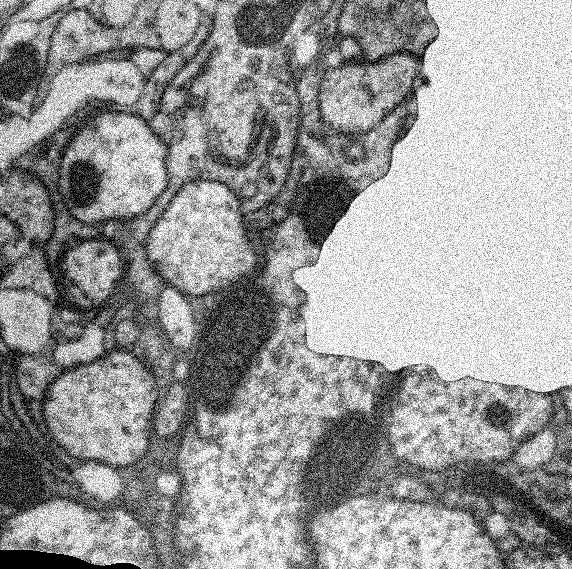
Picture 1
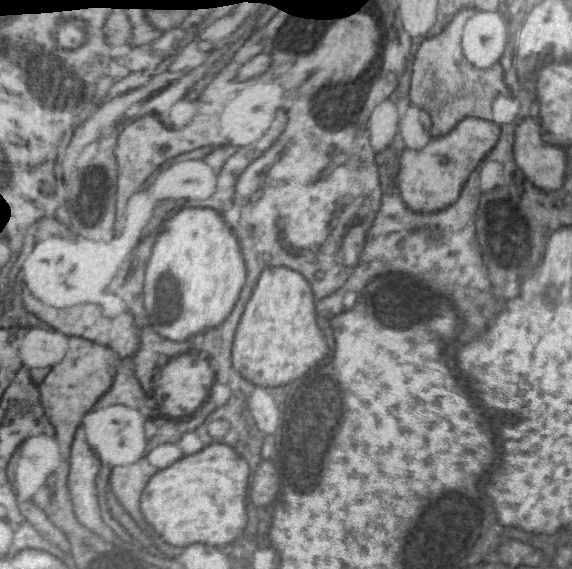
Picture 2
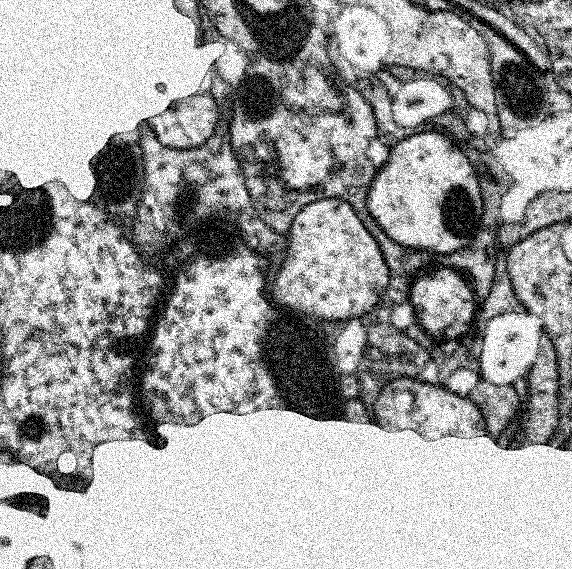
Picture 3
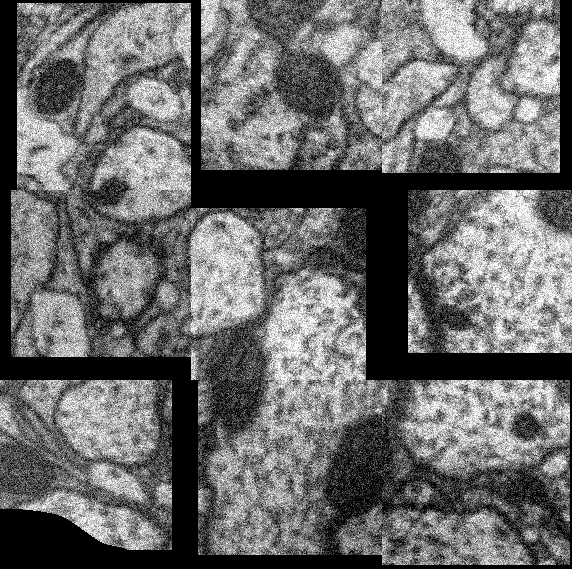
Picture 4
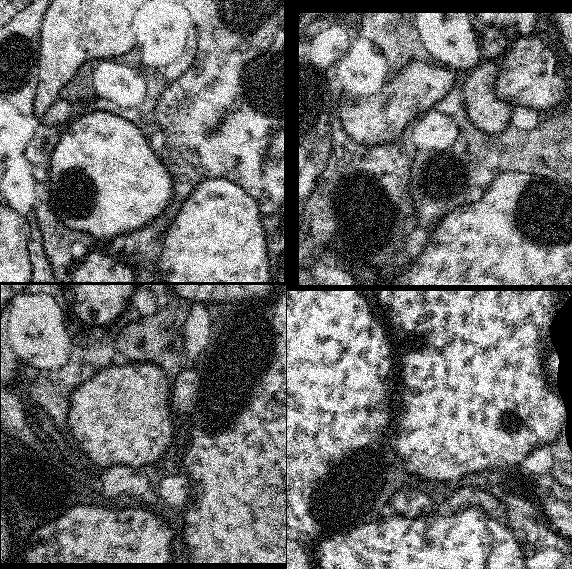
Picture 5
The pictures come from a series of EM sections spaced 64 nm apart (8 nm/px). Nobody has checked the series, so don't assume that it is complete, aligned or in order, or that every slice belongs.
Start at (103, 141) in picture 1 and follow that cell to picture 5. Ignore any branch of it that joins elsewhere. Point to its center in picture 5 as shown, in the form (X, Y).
(107, 178)

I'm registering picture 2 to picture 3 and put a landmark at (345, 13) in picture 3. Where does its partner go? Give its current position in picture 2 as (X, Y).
(267, 92)

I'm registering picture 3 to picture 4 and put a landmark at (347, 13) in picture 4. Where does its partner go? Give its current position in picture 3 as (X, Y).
(222, 23)

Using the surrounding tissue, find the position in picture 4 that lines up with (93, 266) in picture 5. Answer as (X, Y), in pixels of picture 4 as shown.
(121, 258)

